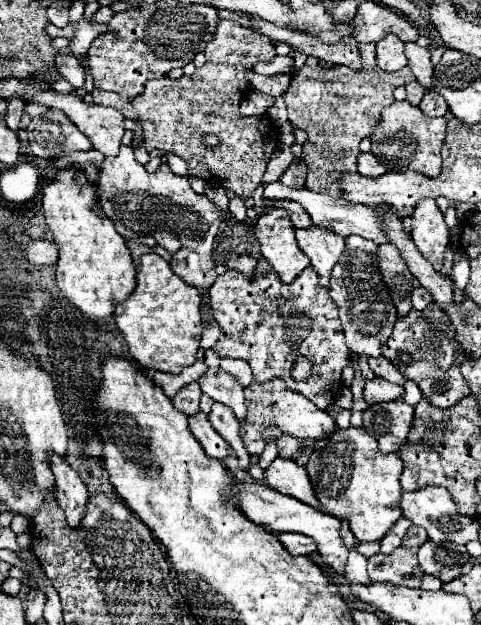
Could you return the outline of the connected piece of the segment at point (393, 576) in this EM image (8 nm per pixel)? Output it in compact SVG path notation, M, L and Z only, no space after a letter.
M412 526L404 542L392 554L376 554L368 560L368 576L372 582L392 582L394 586L420 588L424 572L418 566L418 548L428 540L426 530Z

